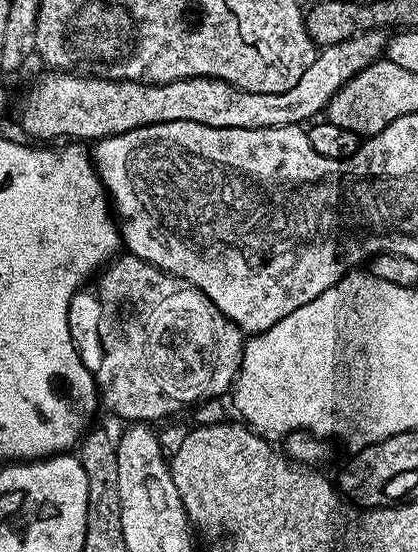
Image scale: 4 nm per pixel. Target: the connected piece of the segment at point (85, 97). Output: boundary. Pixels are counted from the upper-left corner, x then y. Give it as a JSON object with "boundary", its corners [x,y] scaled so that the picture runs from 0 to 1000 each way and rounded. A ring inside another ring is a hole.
{"boundary":[[[895,53],[816,78],[770,83],[711,152],[670,168],[586,165],[517,139],[455,139],[392,154],[344,154],[340,147],[261,147],[251,139],[112,129],[67,158],[45,190],[45,226],[74,246],[67,250],[93,259],[132,259],[144,252],[225,259],[328,230],[426,219],[541,234],[722,228],[761,214],[830,147],[919,101],[931,72],[921,62],[916,53]]]}

